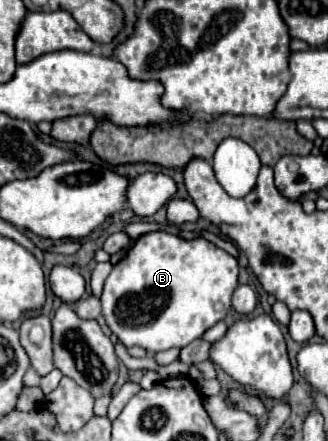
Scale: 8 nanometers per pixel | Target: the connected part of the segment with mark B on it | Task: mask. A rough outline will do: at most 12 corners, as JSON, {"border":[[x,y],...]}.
{"border":[[148,232],[108,274],[108,328],[148,354],[230,312],[238,262]]}

